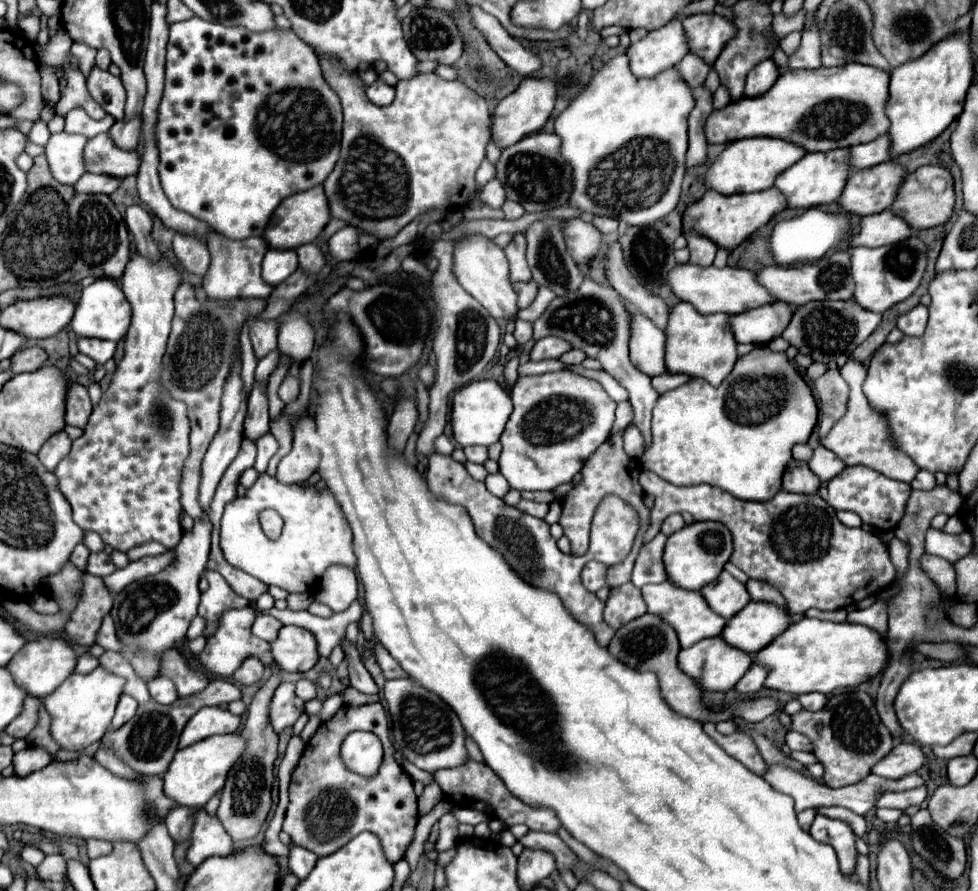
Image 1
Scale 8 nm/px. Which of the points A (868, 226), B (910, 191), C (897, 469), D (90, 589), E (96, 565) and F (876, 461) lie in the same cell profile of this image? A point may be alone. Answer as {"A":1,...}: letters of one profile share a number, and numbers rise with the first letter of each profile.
{"A":1,"B":2,"C":3,"D":4,"E":5,"F":3}

